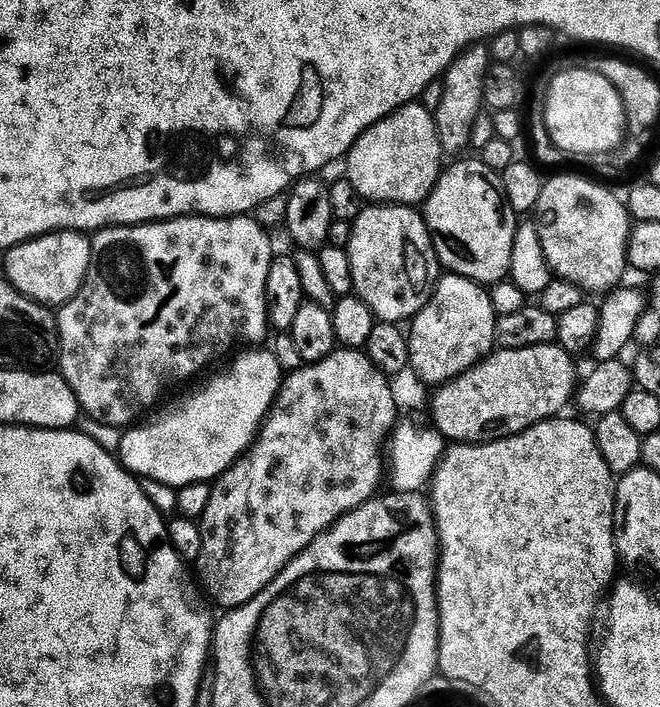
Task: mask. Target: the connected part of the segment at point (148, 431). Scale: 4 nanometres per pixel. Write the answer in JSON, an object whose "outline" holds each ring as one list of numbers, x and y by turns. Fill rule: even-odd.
{"outline":[[250,350,246,356,237,355,236,365,229,372,214,377,201,392,186,397,173,412,166,413,161,420,156,420,145,428,136,426,125,431,124,441,120,444,120,452,118,451,120,463,137,478,157,480,177,490,185,488,187,484,207,484,219,480,220,475,251,447,264,417,280,393,280,364,270,353,260,351,264,350]]}

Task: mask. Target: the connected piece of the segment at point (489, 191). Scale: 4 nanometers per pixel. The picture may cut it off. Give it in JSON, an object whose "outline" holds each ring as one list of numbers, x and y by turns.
{"outline":[[480,158,460,160,453,168,445,167,436,189,423,205,422,215,432,235,436,256,449,273,464,276,481,286,502,284,509,279,518,214,504,197,499,171,490,169]]}

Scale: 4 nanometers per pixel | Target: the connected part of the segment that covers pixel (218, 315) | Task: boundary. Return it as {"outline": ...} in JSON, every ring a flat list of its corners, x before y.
{"outline":[[245,214,243,216,230,216,227,218,217,218,215,216,178,216,174,220,162,220,153,222,151,224,122,224,115,228,102,228,99,232,91,237,92,241,92,257,90,258,90,270,86,274,86,278,82,282,82,290,78,290,78,294,68,304,63,305,58,312,58,323,60,325,60,359,58,361,59,375,64,377,64,380,70,386,70,390,74,390,74,394,80,403,81,413,85,417,89,416,92,420,97,420,100,424,109,424,112,428,120,428,119,430,127,429,129,426,135,425,139,416,144,416,164,395,167,394,171,388,176,388,179,384,184,384,187,380,195,378,199,372,207,370,211,364,219,362,223,356,231,357,239,344,250,344,246,346,260,346,264,339,267,338,268,332,270,333,270,325,268,322,268,303,266,302,266,274,270,274,270,266,272,265,272,258,274,249,272,249,272,240,268,237,268,232,259,224,258,221,252,220,251,215]]}

